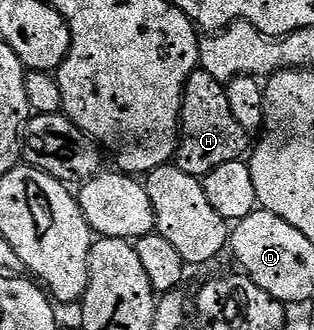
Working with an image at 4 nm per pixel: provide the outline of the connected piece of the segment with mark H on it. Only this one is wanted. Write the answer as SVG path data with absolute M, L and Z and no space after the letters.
M201 68L195 70L187 80L182 93L182 120L178 131L178 152L176 155L176 164L179 168L191 174L193 178L205 179L207 174L216 172L216 168L220 168L220 164L245 159L252 150L252 138L251 142L250 138L251 135L232 114L232 104L228 104L225 85L216 81L208 71Z

